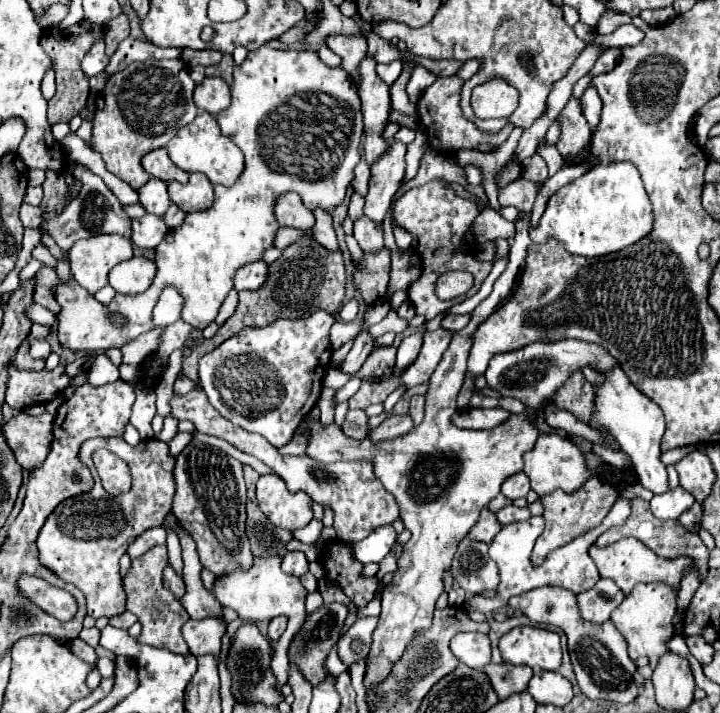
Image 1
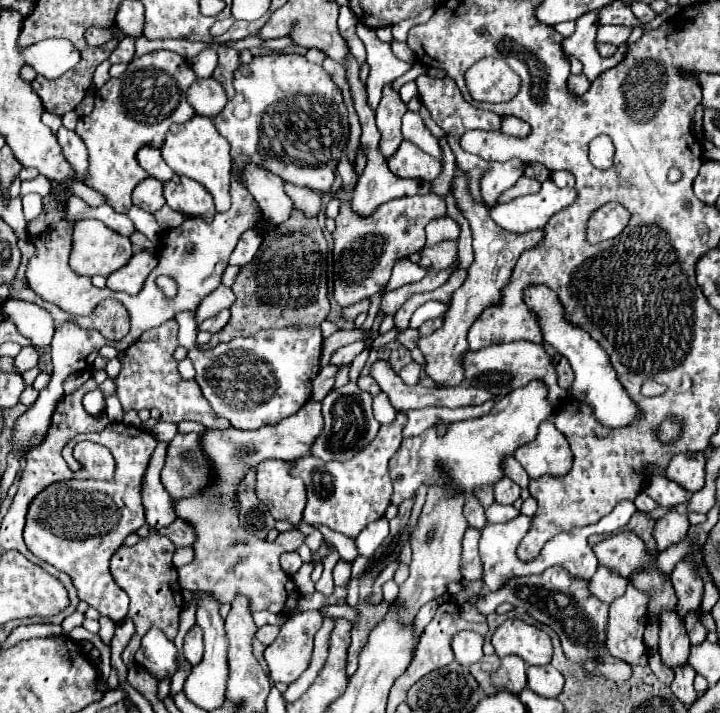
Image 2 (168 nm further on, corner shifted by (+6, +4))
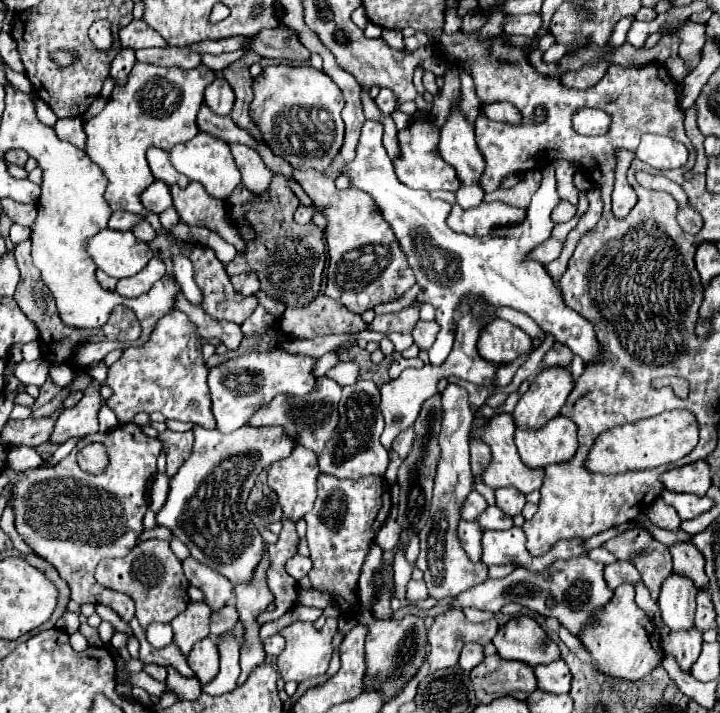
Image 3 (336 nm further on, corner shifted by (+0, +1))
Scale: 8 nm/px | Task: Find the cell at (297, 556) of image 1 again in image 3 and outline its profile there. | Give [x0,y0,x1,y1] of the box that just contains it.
[285,554,313,580]

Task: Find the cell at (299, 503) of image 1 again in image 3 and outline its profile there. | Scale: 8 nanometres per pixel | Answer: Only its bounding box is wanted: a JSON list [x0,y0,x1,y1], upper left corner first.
[269,446,319,522]

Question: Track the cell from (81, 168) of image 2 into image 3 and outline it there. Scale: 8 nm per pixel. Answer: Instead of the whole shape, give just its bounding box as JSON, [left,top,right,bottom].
[53,118,85,148]

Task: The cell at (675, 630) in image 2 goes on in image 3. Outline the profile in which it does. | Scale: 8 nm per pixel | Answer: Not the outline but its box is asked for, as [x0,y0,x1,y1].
[657,574,697,630]

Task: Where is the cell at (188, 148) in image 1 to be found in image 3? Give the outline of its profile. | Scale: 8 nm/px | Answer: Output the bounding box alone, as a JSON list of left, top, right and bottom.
[169,132,241,200]

